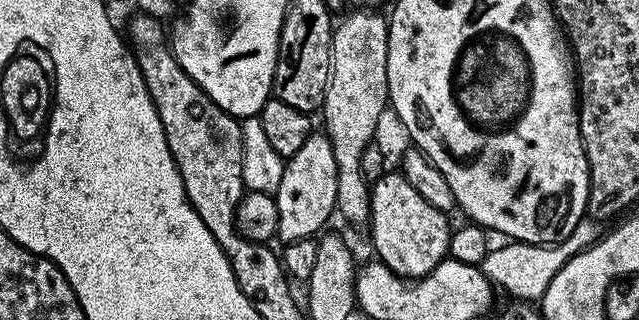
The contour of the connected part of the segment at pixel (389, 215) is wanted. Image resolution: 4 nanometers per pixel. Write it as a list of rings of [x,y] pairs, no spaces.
[[[390,170],[386,175],[373,181],[370,190],[370,224],[374,228],[374,252],[381,263],[386,264],[395,272],[407,280],[418,280],[426,276],[440,263],[447,259],[450,251],[450,234],[452,224],[449,224],[447,213],[436,210],[436,206],[428,206],[412,186],[402,177],[401,171]]]

